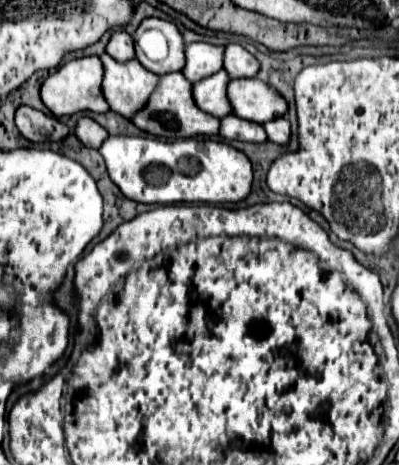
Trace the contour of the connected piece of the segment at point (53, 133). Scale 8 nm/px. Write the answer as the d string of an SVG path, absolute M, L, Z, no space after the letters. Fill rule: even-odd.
M20 107L16 111L16 127L22 137L32 143L42 141L62 141L70 133L64 123L32 107Z

